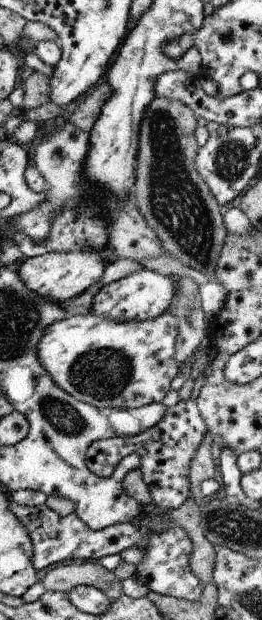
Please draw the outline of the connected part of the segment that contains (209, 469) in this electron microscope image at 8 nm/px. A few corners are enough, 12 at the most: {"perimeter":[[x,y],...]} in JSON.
{"perimeter":[[205,438],[191,460],[190,498],[205,500],[200,484],[216,476],[211,441]]}

